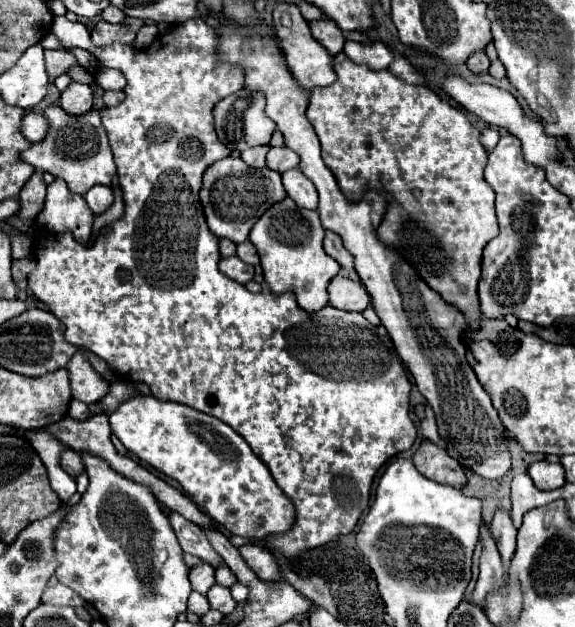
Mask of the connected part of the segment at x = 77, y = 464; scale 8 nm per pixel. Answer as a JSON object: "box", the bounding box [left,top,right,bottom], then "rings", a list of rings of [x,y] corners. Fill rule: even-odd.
{"box":[60,449,82,477],"rings":[[[66,449],[66,451],[62,451],[60,453],[60,467],[66,471],[66,473],[70,473],[72,477],[76,477],[80,471],[82,471],[82,459],[80,459],[80,455],[78,453],[74,453],[74,451],[70,451],[70,449]]]}

